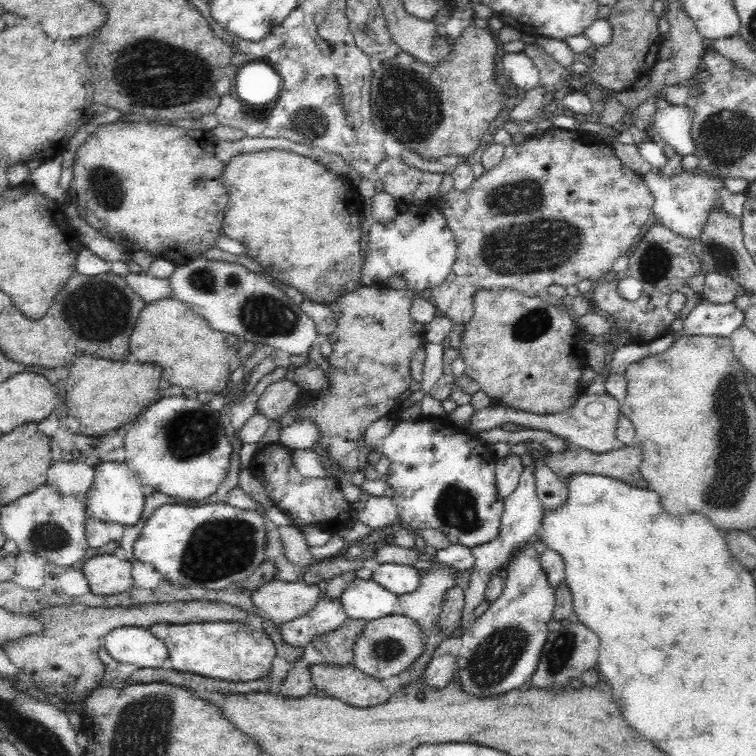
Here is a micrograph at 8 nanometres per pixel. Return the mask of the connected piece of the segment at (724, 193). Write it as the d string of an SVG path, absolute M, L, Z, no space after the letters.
M650 170L641 176L644 185L648 187L654 197L651 213L656 221L660 221L664 227L688 240L694 240L700 236L704 222L708 218L710 208L721 206L732 216L741 218L744 208L744 193L732 194L724 187L722 180L710 177L697 171L685 171L678 176L667 178L656 170Z

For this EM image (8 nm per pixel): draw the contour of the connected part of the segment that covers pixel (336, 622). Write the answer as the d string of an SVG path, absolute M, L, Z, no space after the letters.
M323 597L304 616L279 625L280 638L294 648L305 648L314 639L340 628L346 614L339 600Z

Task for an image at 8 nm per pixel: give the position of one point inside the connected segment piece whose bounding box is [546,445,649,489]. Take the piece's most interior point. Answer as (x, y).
(623, 463)

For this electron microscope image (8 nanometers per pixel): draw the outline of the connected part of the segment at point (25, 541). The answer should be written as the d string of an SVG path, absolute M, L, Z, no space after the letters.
M44 484L16 502L4 506L1 512L1 528L8 540L14 540L20 551L28 551L47 562L68 568L84 556L89 547L84 536L86 512L84 495L62 497Z

